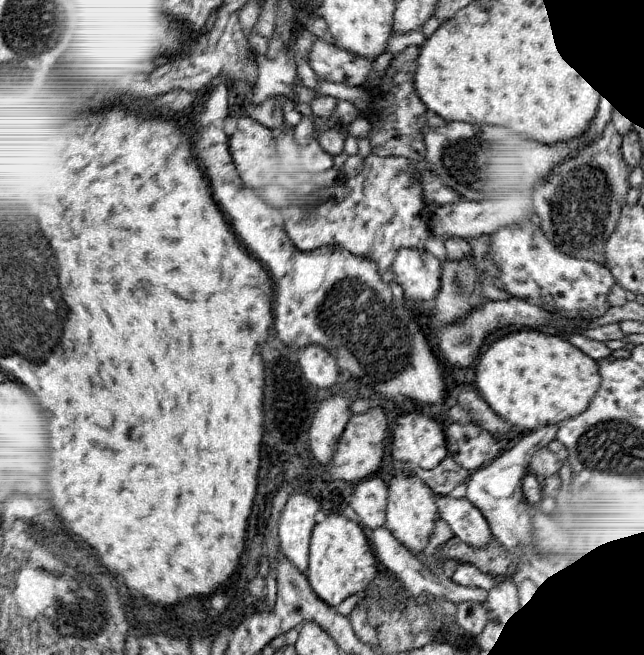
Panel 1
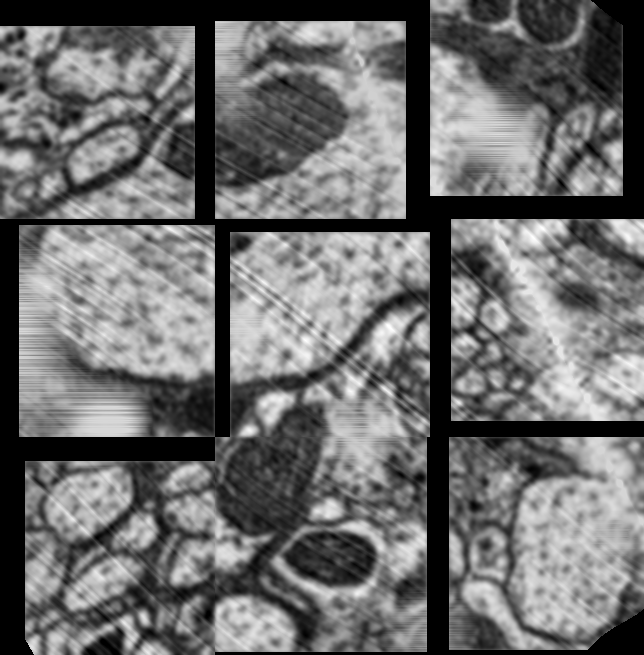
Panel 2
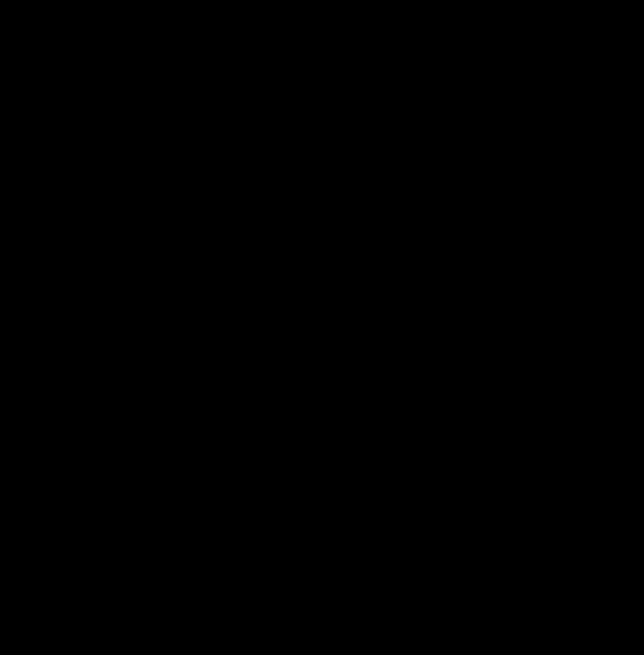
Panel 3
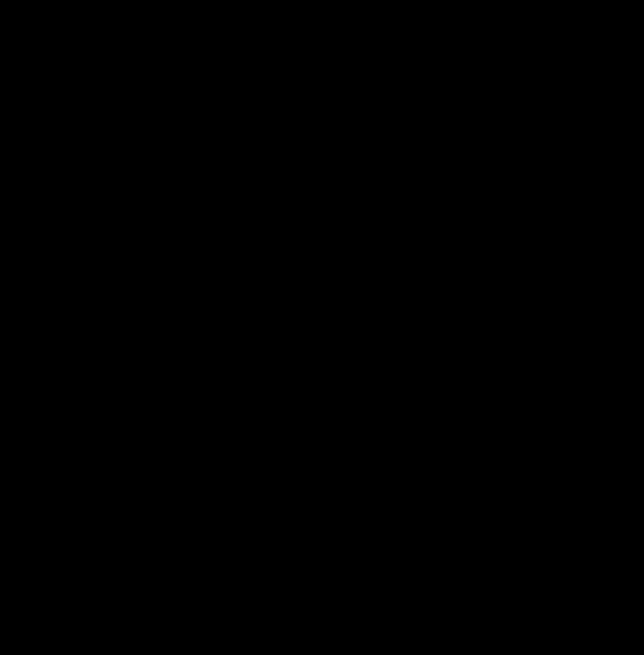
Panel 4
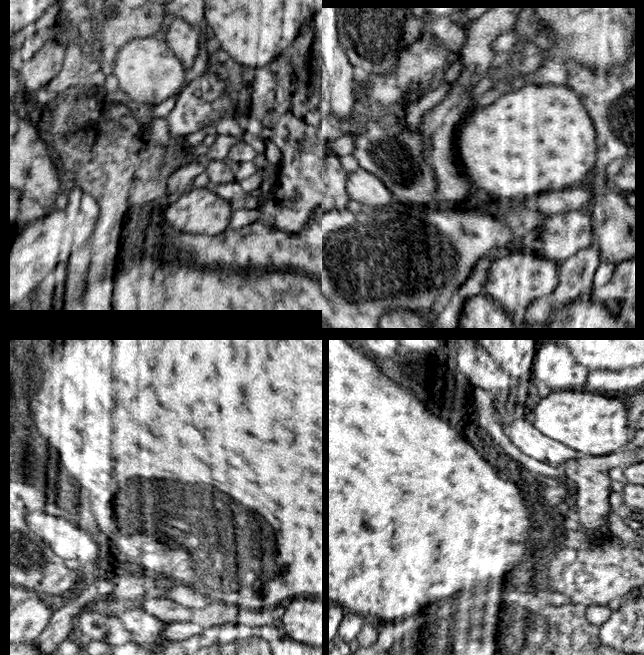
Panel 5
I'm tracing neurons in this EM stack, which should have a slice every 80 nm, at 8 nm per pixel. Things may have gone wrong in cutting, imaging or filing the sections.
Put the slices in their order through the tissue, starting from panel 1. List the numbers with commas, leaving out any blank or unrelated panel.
1, 5, 2

